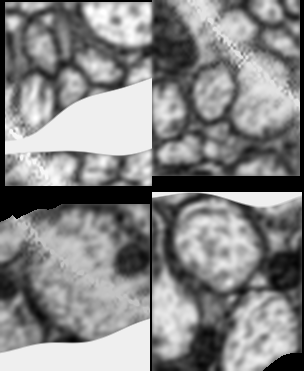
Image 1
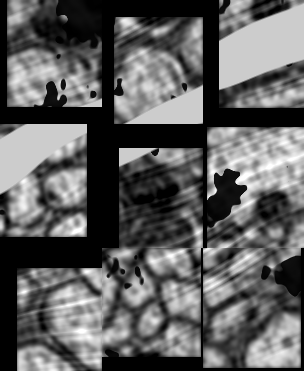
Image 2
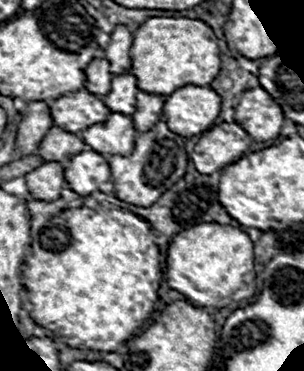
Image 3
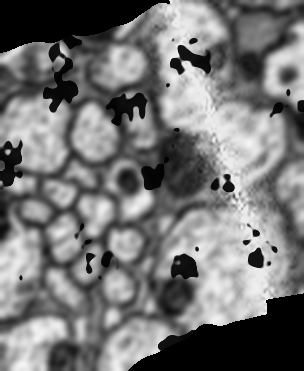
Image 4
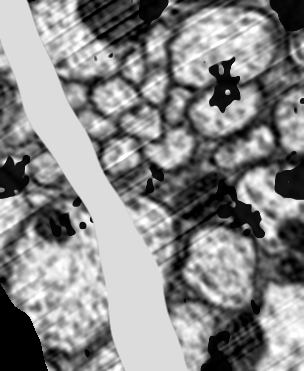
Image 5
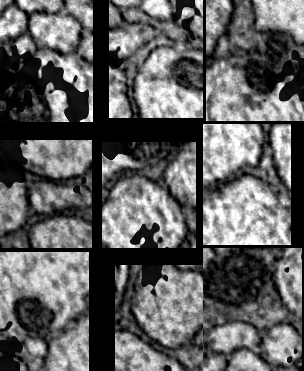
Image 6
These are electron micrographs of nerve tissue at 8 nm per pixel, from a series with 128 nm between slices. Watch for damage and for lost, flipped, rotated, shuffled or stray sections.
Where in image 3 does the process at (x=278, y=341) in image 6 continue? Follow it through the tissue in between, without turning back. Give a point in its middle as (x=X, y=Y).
(x=88, y=170)

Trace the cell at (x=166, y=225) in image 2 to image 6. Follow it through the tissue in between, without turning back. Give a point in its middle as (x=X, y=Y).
(x=226, y=340)

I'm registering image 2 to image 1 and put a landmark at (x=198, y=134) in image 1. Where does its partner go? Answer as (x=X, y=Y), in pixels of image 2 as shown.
(x=42, y=220)

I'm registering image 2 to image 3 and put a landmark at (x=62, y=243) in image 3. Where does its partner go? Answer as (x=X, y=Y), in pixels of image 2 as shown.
(x=267, y=200)

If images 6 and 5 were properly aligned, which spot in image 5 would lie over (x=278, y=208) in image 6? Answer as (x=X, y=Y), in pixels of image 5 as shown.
(x=45, y=341)

